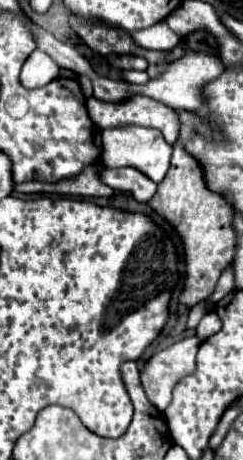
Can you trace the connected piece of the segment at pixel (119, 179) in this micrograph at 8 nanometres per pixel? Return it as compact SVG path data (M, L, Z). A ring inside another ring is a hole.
M107 169L103 171L103 183L107 183L109 187L123 191L123 193L131 193L137 201L149 201L155 191L157 191L157 183L147 179L141 171L137 169Z

